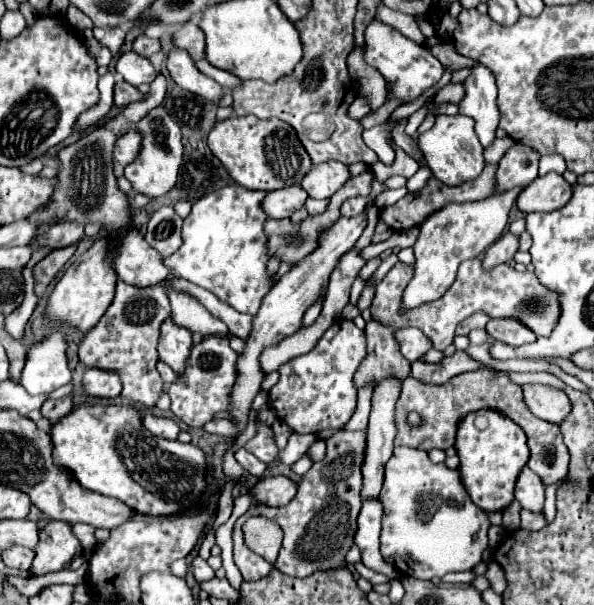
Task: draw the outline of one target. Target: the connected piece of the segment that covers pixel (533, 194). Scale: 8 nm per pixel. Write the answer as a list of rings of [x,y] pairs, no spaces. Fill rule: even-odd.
[[[547,174],[535,178],[527,188],[521,190],[517,198],[517,208],[521,212],[553,212],[563,208],[573,194],[573,186],[559,174]]]

